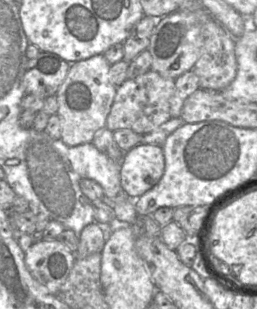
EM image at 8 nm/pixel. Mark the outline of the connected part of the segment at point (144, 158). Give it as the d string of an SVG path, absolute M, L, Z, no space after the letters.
M140 143L128 150L120 163L121 187L129 197L138 198L160 181L164 169L162 147Z

